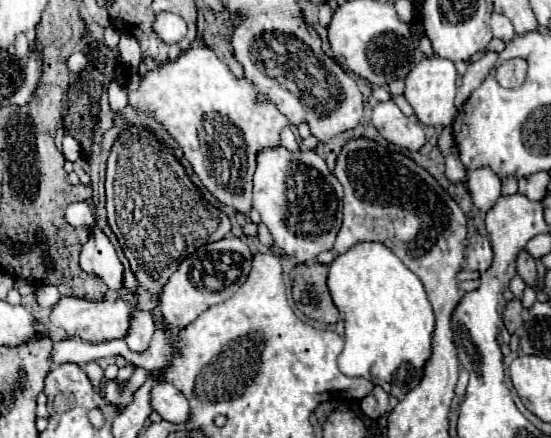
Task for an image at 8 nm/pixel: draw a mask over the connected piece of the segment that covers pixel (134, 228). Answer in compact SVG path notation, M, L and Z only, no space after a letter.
M126 128L116 144L112 146L110 158L108 158L108 168L106 168L106 212L108 212L108 222L114 234L118 236L118 242L130 260L130 266L140 282L140 288L136 292L138 304L144 310L152 310L158 304L158 296L172 276L176 268L180 266L180 260L196 248L196 244L206 244L206 242L216 242L222 240L224 236L230 234L230 220L228 216L214 208L200 190L190 182L186 176L182 164L162 146L156 142L156 138L142 128Z

